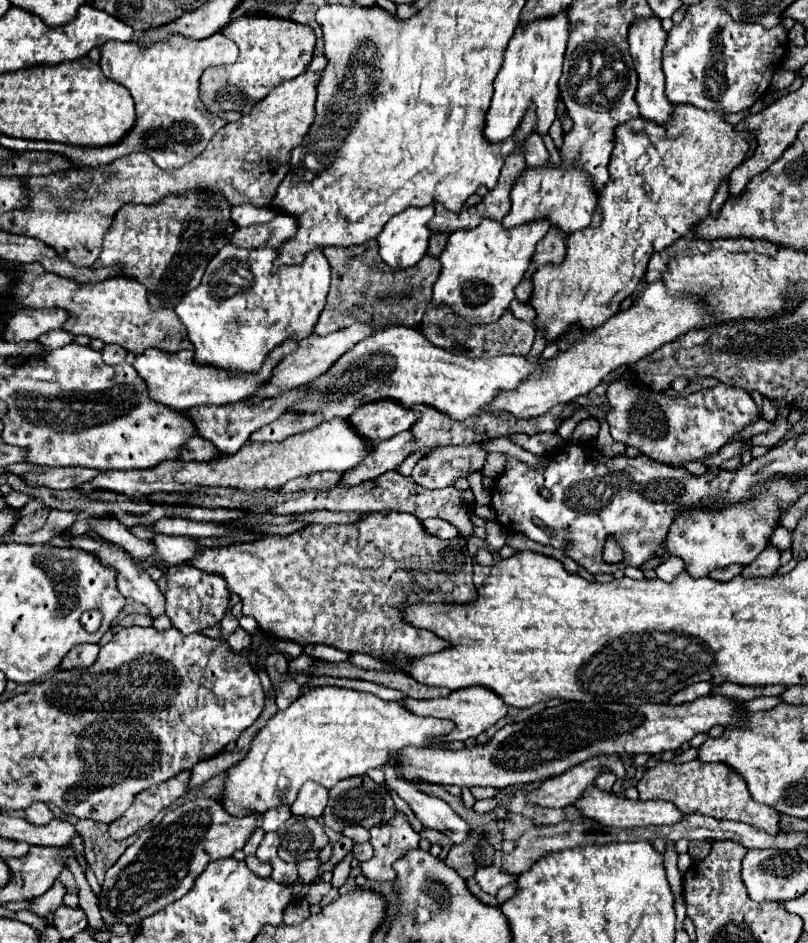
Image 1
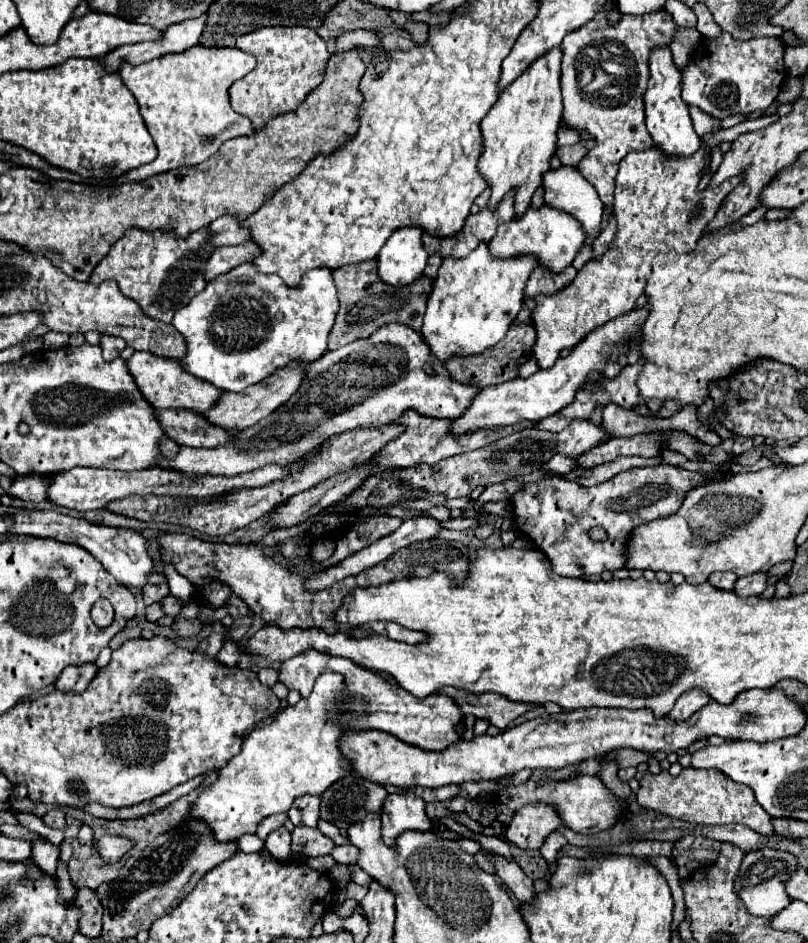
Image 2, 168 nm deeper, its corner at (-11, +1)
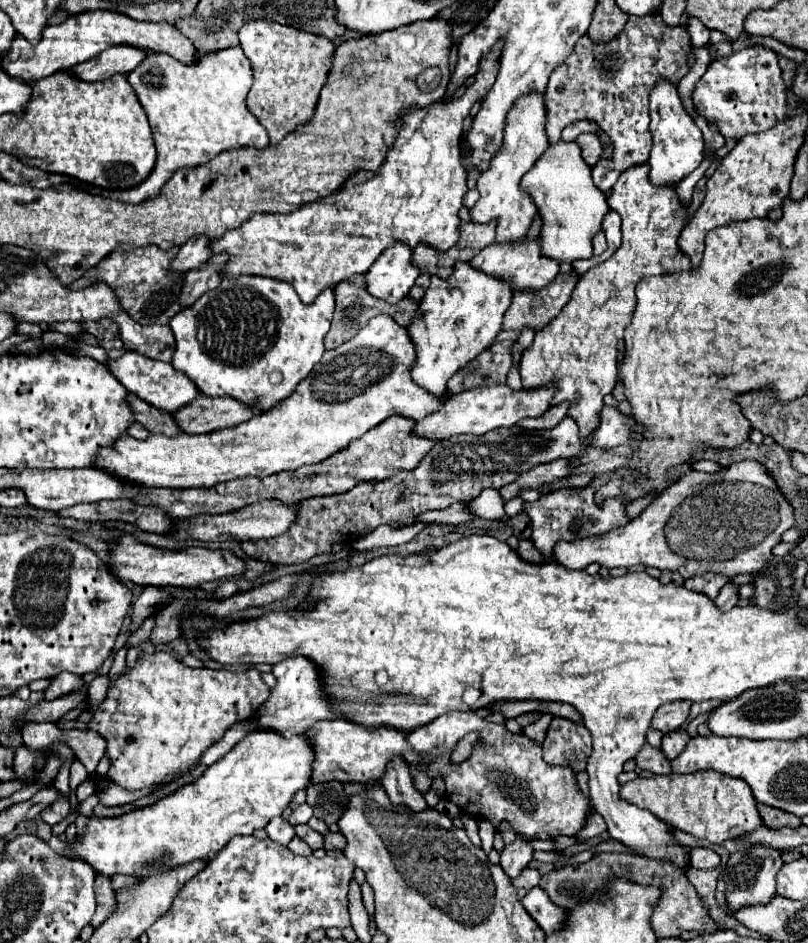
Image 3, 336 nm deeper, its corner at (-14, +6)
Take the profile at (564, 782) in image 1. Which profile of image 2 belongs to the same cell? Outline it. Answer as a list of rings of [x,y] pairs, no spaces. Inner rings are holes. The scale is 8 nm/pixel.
[[[523,806],[523,810],[513,816],[505,838],[521,850],[539,850],[545,838],[559,826],[559,816],[551,806]]]

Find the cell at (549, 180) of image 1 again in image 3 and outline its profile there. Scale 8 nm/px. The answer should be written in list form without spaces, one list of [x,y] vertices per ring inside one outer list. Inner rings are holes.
[[[524,237],[522,241],[518,241],[518,245],[510,245],[510,247],[492,243],[486,249],[482,249],[476,257],[472,257],[470,265],[486,271],[488,275],[510,279],[514,283],[514,291],[520,291],[520,289],[538,291],[544,285],[550,285],[554,281],[554,277],[558,275],[558,269],[560,269],[558,261],[550,261],[548,257],[542,257],[540,245],[542,245],[542,237],[536,237],[536,239]]]

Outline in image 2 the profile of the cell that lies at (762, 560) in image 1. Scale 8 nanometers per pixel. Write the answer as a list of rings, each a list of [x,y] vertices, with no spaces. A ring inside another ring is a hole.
[[[751,574],[747,578],[737,578],[733,592],[741,598],[757,596],[759,592],[765,590],[765,582],[767,582],[767,574]]]

